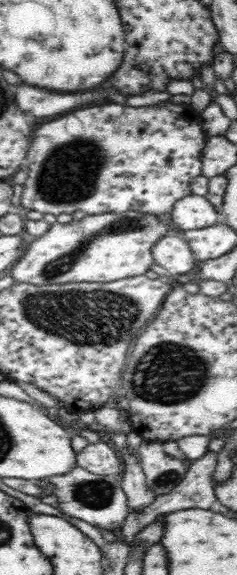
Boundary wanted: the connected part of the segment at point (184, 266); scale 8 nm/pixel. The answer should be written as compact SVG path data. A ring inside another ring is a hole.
M175 233L162 237L151 249L152 259L161 265L169 274L185 279L185 274L194 269L196 261L182 235Z

